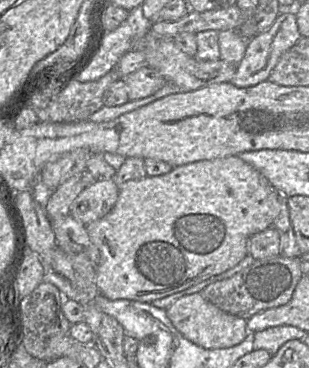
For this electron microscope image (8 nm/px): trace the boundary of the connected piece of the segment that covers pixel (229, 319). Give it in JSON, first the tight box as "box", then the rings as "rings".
{"box":[166,293,248,349],"rings":[[[200,293],[185,295],[166,309],[166,316],[177,331],[192,343],[206,349],[229,348],[241,343],[248,334],[247,322],[230,315],[204,299]]]}

